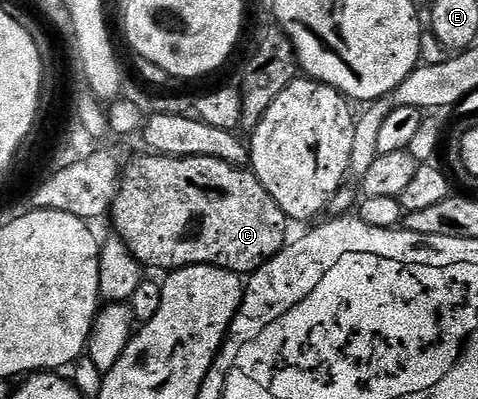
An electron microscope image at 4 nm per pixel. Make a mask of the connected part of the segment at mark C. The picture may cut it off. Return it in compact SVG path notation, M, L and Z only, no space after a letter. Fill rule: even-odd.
M142 153L139 159L125 164L112 208L117 238L126 244L143 268L159 267L162 273L182 267L208 265L243 277L260 270L288 242L286 214L272 201L268 189L260 185L253 171L233 167L216 157L173 159Z

